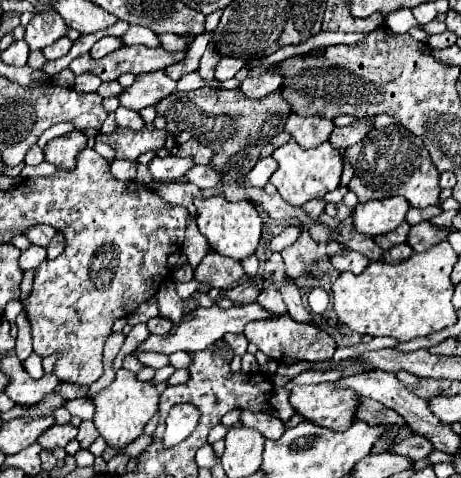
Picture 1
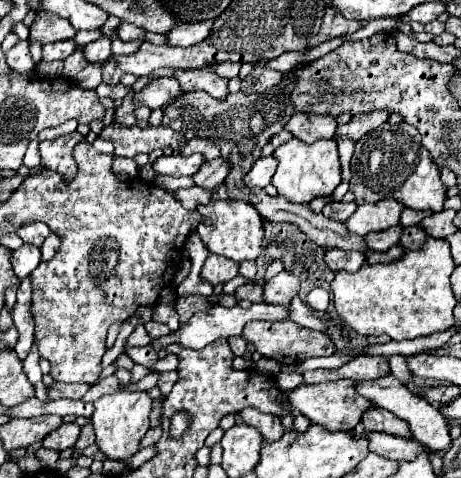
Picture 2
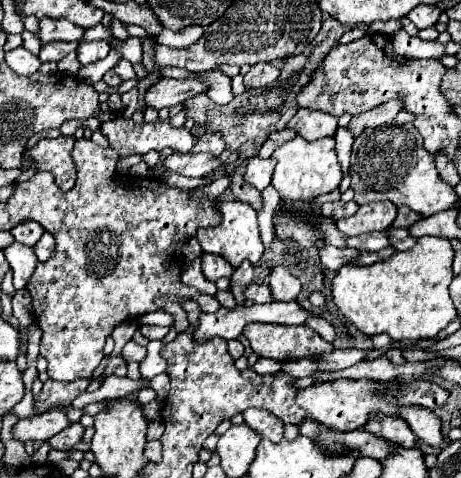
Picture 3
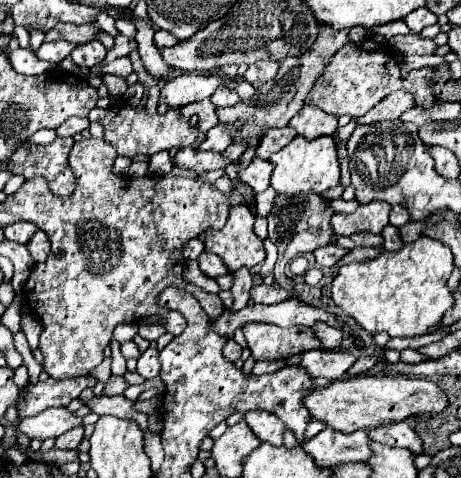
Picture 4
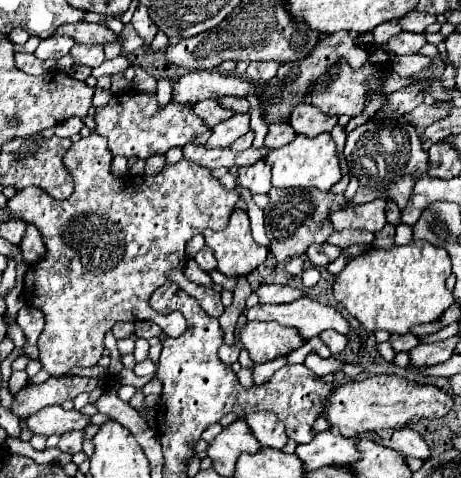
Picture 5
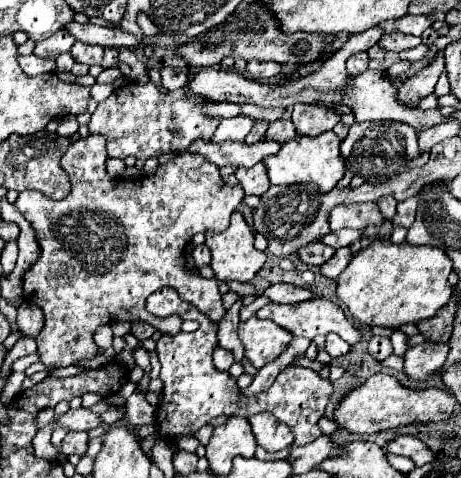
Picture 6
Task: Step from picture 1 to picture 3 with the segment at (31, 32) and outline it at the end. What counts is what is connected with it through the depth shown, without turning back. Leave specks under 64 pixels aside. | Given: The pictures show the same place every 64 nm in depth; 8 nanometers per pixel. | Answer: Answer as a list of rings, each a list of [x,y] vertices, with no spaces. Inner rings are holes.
[[[44,16],[40,20],[40,30],[38,30],[38,38],[42,40],[42,44],[48,44],[48,42],[56,42],[56,40],[74,40],[78,42],[82,38],[84,30],[82,28],[76,28],[72,22],[68,20],[60,20],[60,18],[50,18],[50,16]]]

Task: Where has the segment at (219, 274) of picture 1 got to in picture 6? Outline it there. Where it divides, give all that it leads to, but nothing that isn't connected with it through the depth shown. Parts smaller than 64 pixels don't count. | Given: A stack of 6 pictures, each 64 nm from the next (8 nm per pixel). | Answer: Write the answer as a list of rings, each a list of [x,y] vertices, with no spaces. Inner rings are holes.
[[[202,244],[202,246],[198,246],[198,248],[192,252],[192,258],[194,258],[194,262],[196,262],[198,268],[200,268],[200,266],[210,266],[210,262],[212,262],[212,252],[208,250],[206,244]]]

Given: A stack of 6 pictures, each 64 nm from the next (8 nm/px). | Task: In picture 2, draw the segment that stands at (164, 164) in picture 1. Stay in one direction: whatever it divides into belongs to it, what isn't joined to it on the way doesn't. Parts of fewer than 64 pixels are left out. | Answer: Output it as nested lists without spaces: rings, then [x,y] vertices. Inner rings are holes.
[[[172,154],[172,156],[158,158],[152,164],[152,168],[160,176],[192,176],[194,172],[198,172],[202,162],[204,162],[204,158],[200,154],[192,154],[188,158],[184,158],[180,154],[176,154],[176,156]]]

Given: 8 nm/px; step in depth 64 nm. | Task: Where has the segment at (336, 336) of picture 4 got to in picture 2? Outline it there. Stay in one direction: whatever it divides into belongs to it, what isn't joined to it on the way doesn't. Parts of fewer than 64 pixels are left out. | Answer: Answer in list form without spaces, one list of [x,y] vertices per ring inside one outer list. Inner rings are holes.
[[[294,296],[294,298],[290,300],[290,320],[294,320],[294,322],[300,324],[300,326],[308,326],[308,328],[312,328],[312,330],[326,332],[324,322],[322,322],[320,318],[316,318],[316,316],[312,314],[312,310],[310,310],[298,296]]]

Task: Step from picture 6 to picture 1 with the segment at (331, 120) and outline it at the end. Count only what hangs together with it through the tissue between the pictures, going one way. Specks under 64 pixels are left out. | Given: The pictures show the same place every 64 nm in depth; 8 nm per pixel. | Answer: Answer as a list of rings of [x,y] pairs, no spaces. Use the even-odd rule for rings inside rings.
[[[290,114],[286,122],[286,132],[292,134],[292,138],[302,146],[302,148],[316,148],[328,140],[328,136],[334,130],[334,124],[330,120],[322,120],[320,116],[296,116]]]

